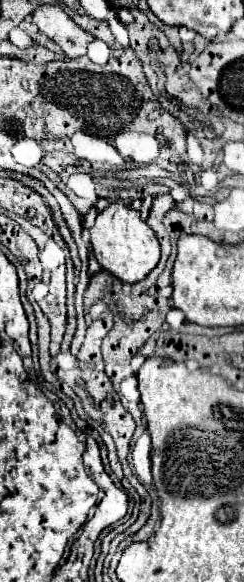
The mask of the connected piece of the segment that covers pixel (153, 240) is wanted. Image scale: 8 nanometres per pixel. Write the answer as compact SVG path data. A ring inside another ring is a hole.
M115 202L97 214L95 226L91 228L91 246L97 262L103 270L109 270L115 278L125 284L141 282L159 262L159 242L153 230L139 218L139 212Z

